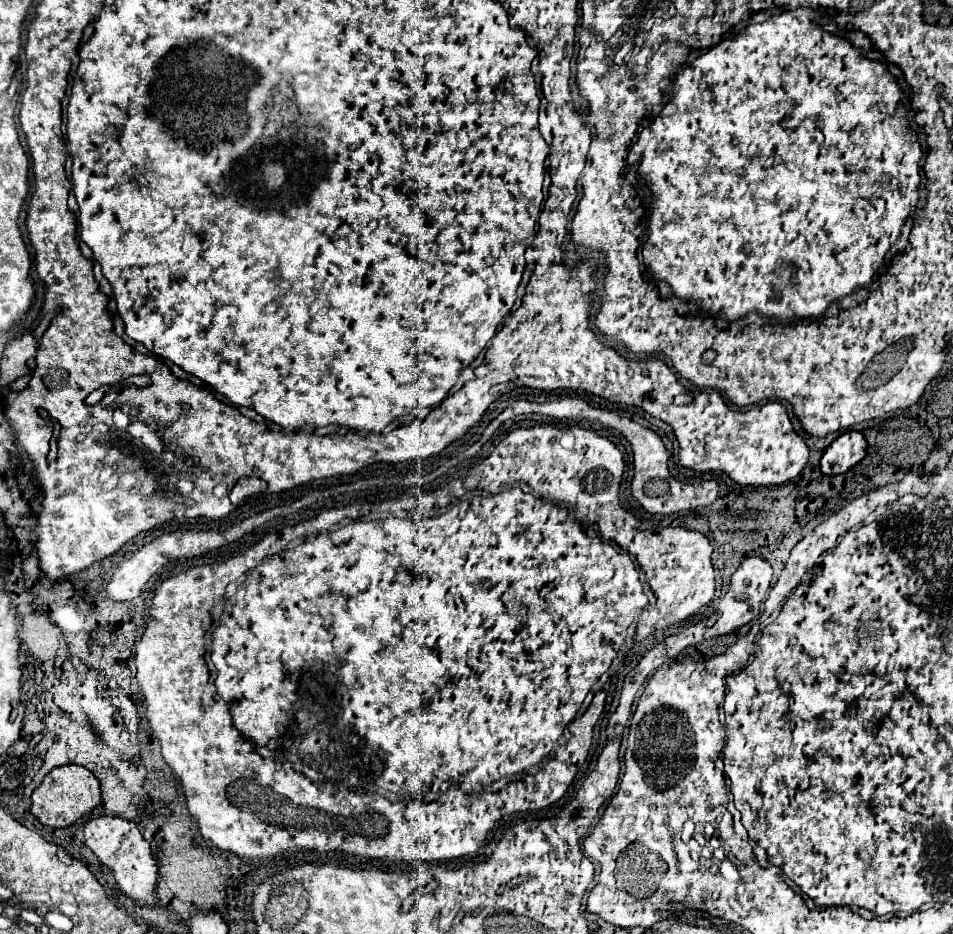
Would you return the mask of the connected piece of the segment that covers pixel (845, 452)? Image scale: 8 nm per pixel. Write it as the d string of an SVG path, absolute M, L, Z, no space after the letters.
M849 430L825 448L819 468L827 476L843 474L849 468L853 468L857 462L861 462L865 454L867 454L867 440L863 438L861 432Z

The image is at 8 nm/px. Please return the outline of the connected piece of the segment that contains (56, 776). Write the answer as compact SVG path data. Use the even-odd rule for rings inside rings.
M77 764L57 766L33 790L31 800L33 800L31 812L41 824L51 828L65 828L81 820L87 812L91 812L101 802L99 780L85 766L77 766Z

